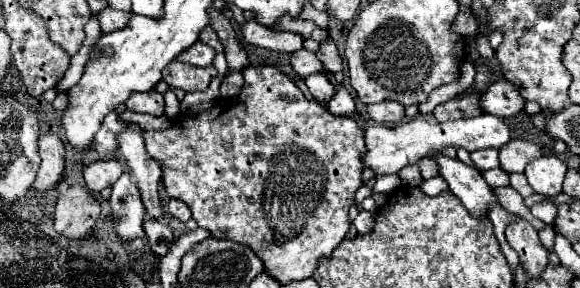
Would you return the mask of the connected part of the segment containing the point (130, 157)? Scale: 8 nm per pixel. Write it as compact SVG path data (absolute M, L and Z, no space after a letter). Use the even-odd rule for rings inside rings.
M131 123L119 135L119 153L125 157L125 161L131 169L131 175L137 181L137 187L141 191L147 213L159 221L167 221L163 217L163 207L161 207L161 199L157 193L161 171L159 171L159 165L145 151L143 129L139 129L137 125Z

